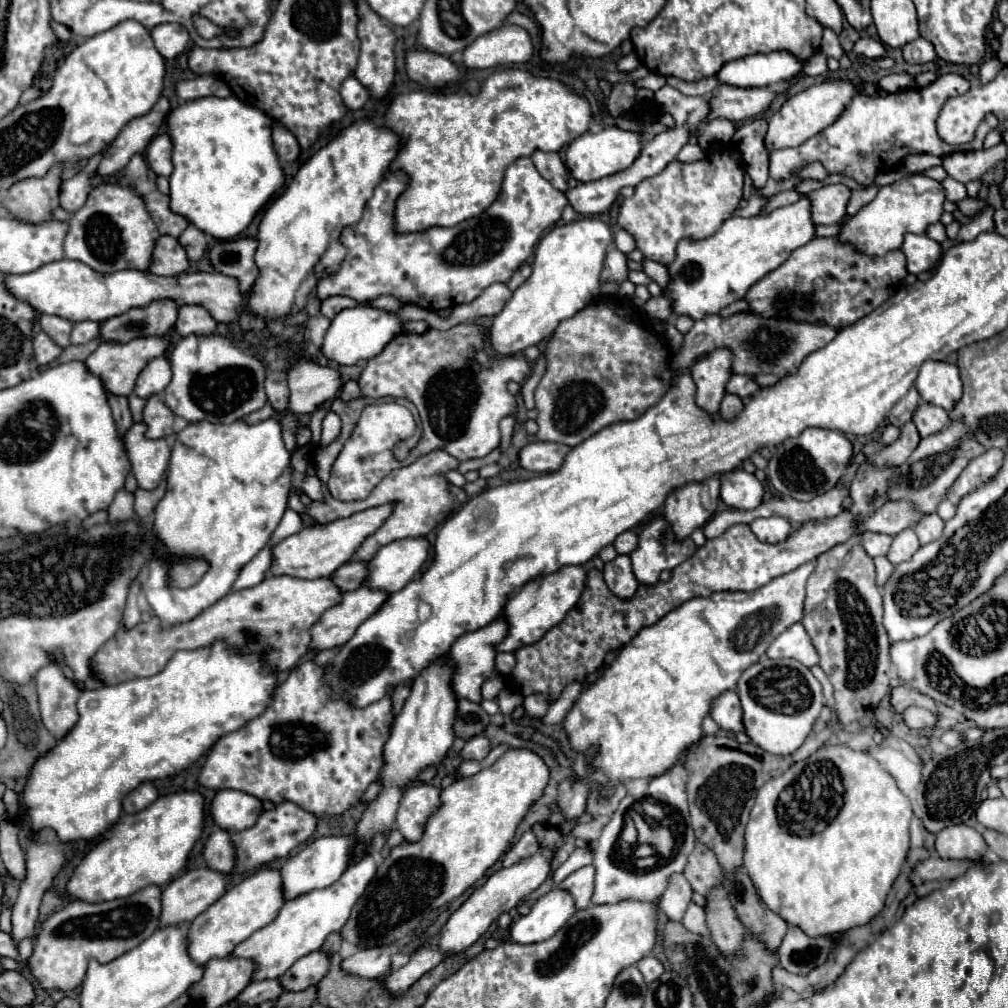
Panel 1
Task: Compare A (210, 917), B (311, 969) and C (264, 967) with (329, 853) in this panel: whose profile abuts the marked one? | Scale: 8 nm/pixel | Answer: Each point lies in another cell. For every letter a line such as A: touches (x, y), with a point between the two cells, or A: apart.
A: touches (282, 883)
B: apart
C: touches (320, 888)

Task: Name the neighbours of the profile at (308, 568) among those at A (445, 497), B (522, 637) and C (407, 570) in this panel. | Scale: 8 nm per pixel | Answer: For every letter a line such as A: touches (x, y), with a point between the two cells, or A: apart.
A: touches (364, 510)
B: apart
C: apart

